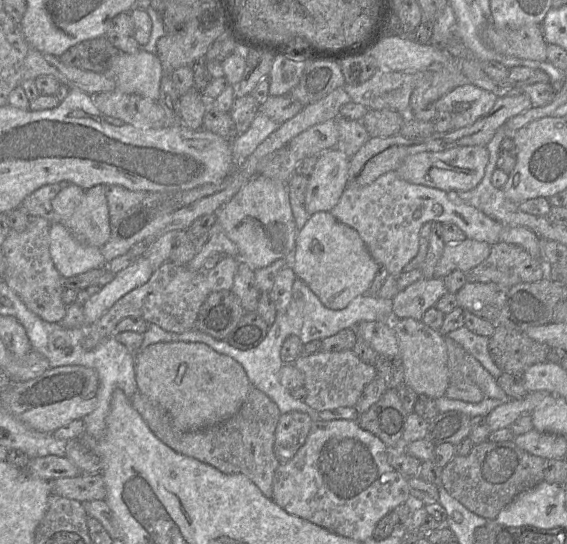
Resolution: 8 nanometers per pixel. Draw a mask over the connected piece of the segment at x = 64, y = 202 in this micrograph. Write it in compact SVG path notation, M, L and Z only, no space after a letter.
M70 184L61 189L52 200L52 208L58 216L58 223L65 226L82 242L99 248L108 241L111 235L109 209L104 186L95 185L89 189L83 189L77 185Z

